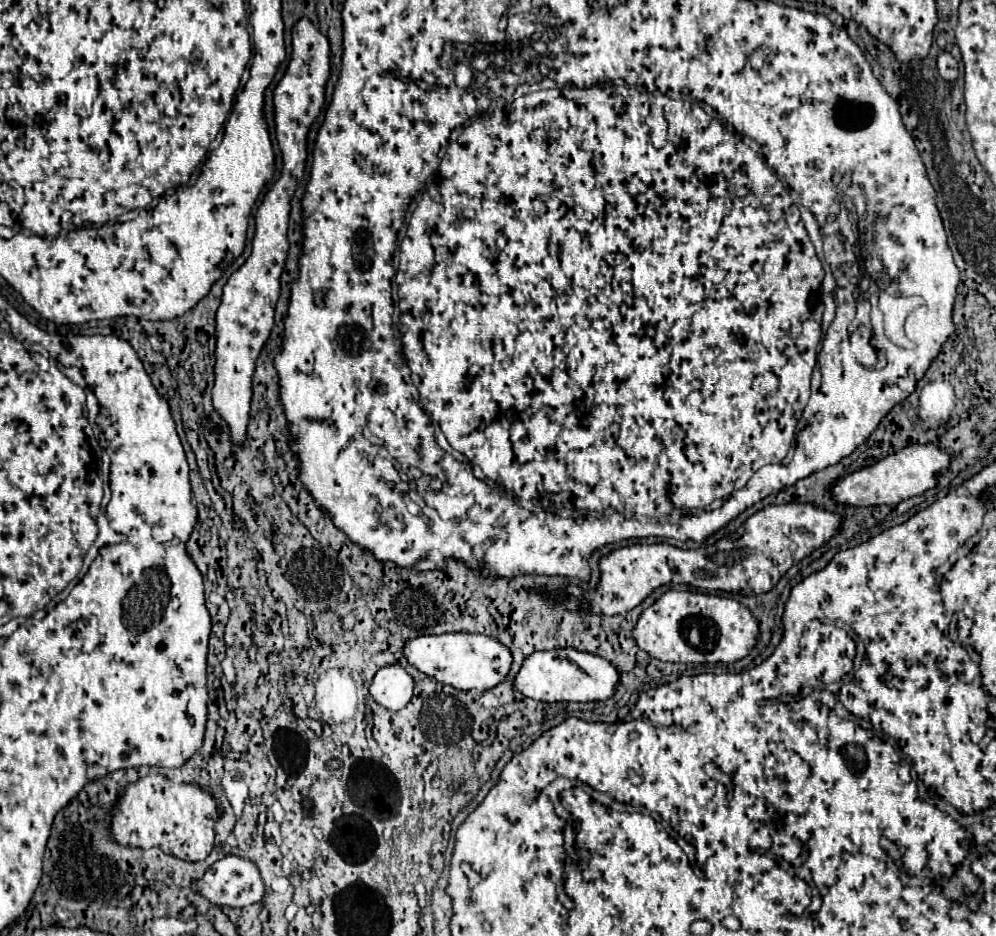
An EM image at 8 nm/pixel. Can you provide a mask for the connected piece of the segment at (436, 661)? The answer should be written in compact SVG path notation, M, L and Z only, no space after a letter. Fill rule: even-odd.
M455 632L443 636L419 636L415 640L409 640L403 652L409 664L413 664L419 672L429 674L435 680L457 690L491 690L505 680L513 664L511 650L499 640L485 634Z

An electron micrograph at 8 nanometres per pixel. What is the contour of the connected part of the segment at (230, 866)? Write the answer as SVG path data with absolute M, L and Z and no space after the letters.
M225 856L223 860L215 862L213 868L207 870L201 880L195 882L195 888L213 904L229 906L229 908L245 908L249 904L257 904L265 898L265 892L267 892L263 878L259 874L259 868L253 862L239 856Z

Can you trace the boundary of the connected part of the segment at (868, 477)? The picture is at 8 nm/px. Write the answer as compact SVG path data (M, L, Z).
M911 444L901 452L895 452L877 464L861 468L851 476L839 480L833 488L833 496L843 504L853 506L875 506L875 504L899 504L911 496L917 496L925 490L937 486L937 480L949 470L953 456L947 450L941 450L935 444Z

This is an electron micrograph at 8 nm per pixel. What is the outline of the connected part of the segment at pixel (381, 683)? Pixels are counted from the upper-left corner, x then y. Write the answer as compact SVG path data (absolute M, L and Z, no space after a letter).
M391 664L383 666L369 688L369 694L379 702L383 708L389 710L401 710L413 696L413 678L405 672L403 666Z

